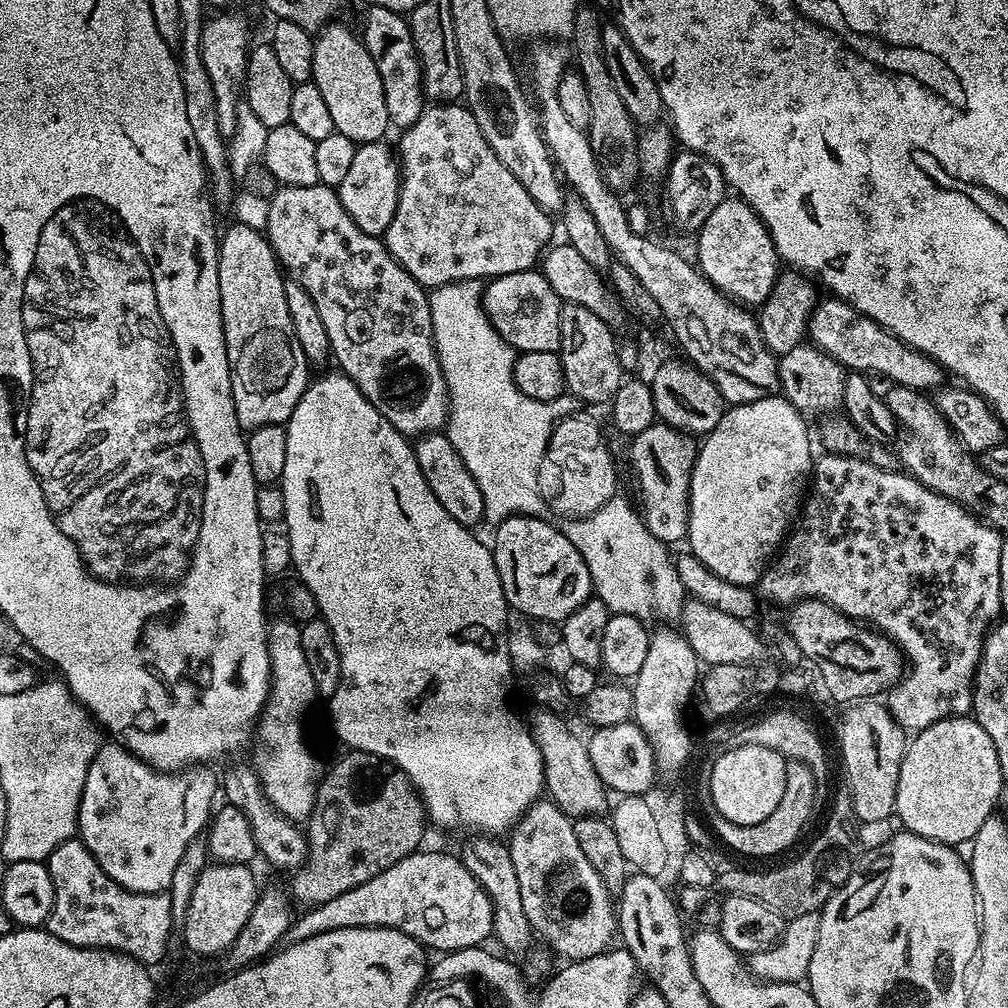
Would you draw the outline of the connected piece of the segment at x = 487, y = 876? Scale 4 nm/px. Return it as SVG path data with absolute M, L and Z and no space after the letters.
M476 834L468 839L472 840L465 842L462 859L466 870L474 874L474 878L482 886L482 890L486 890L492 903L494 940L505 948L503 949L505 953L524 951L527 953L528 943L534 940L534 933L526 918L526 910L522 910L522 889L518 886L518 874L514 874L514 862L508 853L507 843L503 839L493 838L488 834Z

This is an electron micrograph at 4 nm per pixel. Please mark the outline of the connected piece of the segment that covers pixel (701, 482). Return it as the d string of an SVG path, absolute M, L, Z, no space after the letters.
M773 394L766 398L751 400L745 404L733 404L722 414L718 426L714 426L712 432L703 437L699 445L694 470L690 478L690 490L688 491L688 534L686 537L687 547L697 558L703 562L718 578L726 582L736 583L740 587L752 588L759 585L760 577L763 576L765 568L770 561L779 553L798 513L802 508L802 501L806 496L806 489L810 484L810 477L814 472L814 455L812 456L812 440L808 437L808 424L803 412L799 412L790 401L784 399L783 395Z

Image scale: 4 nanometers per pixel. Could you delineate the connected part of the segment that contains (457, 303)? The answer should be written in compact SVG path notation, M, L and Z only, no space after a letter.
M479 279L454 281L452 284L431 289L428 301L436 353L448 387L446 435L450 446L458 450L458 458L466 462L466 470L470 470L474 482L478 482L478 490L482 490L484 520L495 526L511 516L540 516L546 508L541 467L545 462L552 429L560 420L577 411L576 397L565 394L557 400L542 402L526 398L526 394L518 390L514 382L514 362L518 353L503 340L498 330L494 330L484 313L482 284Z

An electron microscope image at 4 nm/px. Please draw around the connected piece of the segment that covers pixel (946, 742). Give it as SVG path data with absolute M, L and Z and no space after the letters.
M971 715L951 716L942 722L934 722L926 730L915 733L907 741L902 766L898 774L895 819L900 819L905 829L922 838L930 838L939 844L967 845L982 830L982 822L997 811L996 799L1006 788L1002 770L998 766L998 750L990 742L990 734Z

